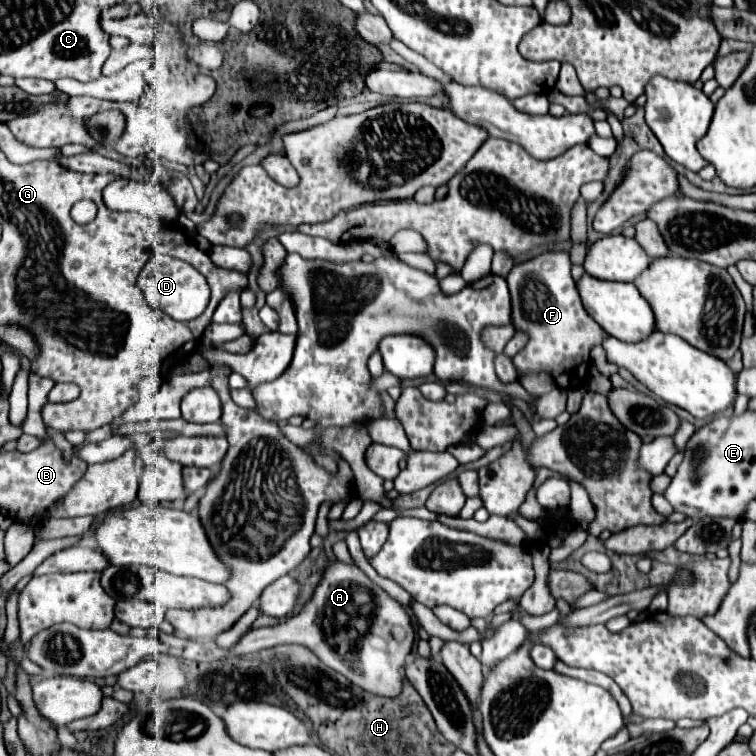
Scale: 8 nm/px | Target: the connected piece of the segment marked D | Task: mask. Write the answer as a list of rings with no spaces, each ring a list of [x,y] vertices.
[[[153,256],[139,272],[137,286],[151,308],[163,310],[175,320],[193,320],[201,316],[209,304],[209,286],[205,276],[187,262],[177,262],[171,266],[171,256]]]

